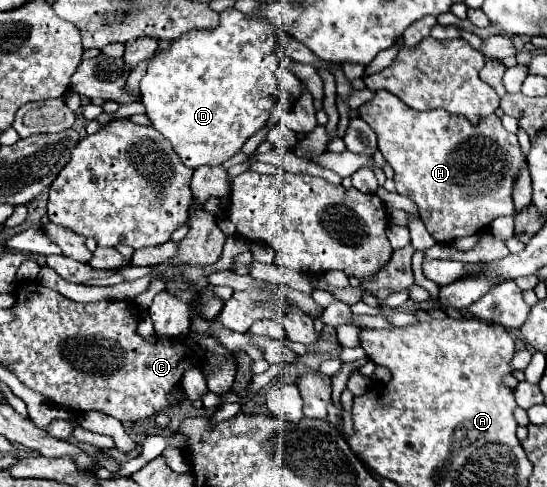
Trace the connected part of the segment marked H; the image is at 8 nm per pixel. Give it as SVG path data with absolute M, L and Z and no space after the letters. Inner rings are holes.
M379 90L371 102L359 108L359 116L375 130L379 150L395 172L397 192L417 204L419 216L437 242L453 242L461 236L473 236L487 228L495 218L515 214L511 194L521 168L527 164L527 158L519 148L517 136L507 132L501 124L501 118L495 114L489 114L477 124L471 124L469 118L449 114L445 110L417 112L391 92Z

